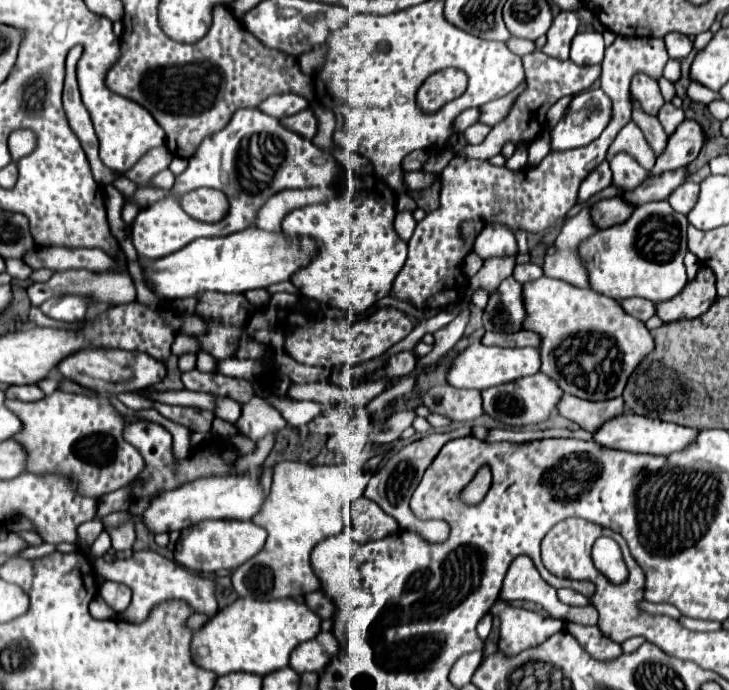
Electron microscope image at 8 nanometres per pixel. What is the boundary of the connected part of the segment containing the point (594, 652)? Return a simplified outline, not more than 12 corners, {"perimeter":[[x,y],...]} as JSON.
{"perimeter":[[567,622],[565,628],[593,658],[621,656],[621,646],[597,626]]}

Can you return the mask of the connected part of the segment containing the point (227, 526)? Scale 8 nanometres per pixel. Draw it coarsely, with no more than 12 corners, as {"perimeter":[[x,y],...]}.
{"perimeter":[[203,520],[181,530],[175,560],[235,570],[263,548],[253,522]]}

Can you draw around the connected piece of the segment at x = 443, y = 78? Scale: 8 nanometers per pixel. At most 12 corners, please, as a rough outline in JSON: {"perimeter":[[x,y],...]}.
{"perimeter":[[439,70],[423,82],[419,106],[435,112],[467,88],[467,74]]}

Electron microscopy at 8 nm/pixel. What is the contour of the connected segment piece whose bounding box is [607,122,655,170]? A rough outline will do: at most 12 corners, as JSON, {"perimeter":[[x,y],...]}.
{"perimeter":[[629,122],[609,146],[607,158],[631,154],[645,170],[655,152],[641,128]]}

